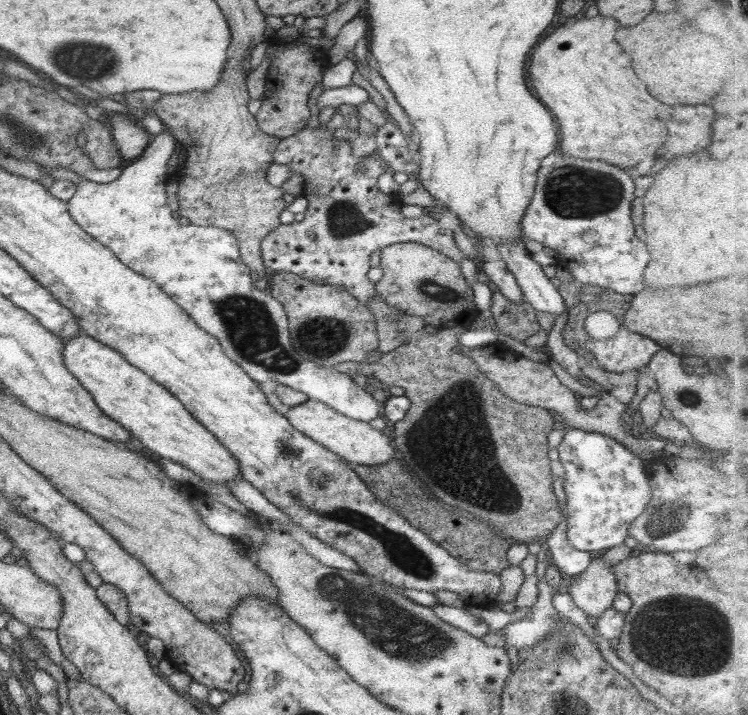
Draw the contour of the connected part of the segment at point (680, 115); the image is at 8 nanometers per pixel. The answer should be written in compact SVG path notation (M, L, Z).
M677 106L677 108L673 108L671 118L667 122L665 144L662 144L659 150L650 154L639 165L625 169L624 172L632 178L654 176L659 170L663 169L663 166L669 165L673 159L679 159L680 156L688 156L692 152L703 150L710 143L712 122L715 116L716 114L713 114L713 110L709 106Z

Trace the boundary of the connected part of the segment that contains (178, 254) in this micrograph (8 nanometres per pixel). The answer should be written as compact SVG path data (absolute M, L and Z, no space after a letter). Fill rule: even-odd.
M162 130L158 135L151 136L147 148L135 162L123 166L113 182L96 184L79 177L79 184L73 197L66 203L71 220L83 232L93 237L93 240L108 248L129 270L158 284L166 296L191 317L201 330L217 339L225 356L238 364L251 380L256 383L273 380L359 422L367 423L372 418L380 416L380 406L363 387L358 387L351 378L331 370L330 367L319 367L305 360L293 350L283 307L270 294L267 295L253 286L250 270L242 263L237 240L231 232L216 227L194 225L183 227L178 224L176 218L173 218L165 196L167 182L165 166L173 152L173 146L173 136Z

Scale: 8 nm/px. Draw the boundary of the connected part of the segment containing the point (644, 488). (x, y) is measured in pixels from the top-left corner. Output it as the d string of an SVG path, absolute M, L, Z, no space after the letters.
M565 428L557 446L564 468L566 539L575 549L598 555L623 544L628 528L647 506L651 487L642 460L618 441L585 430Z

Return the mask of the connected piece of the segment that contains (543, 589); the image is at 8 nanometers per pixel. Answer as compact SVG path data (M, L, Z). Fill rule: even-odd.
M543 578L536 582L536 587L538 588L536 602L529 607L526 616L506 624L499 630L488 630L487 633L495 632L503 638L505 643L503 648L513 646L516 651L521 651L554 634L556 610L551 604L553 591Z

